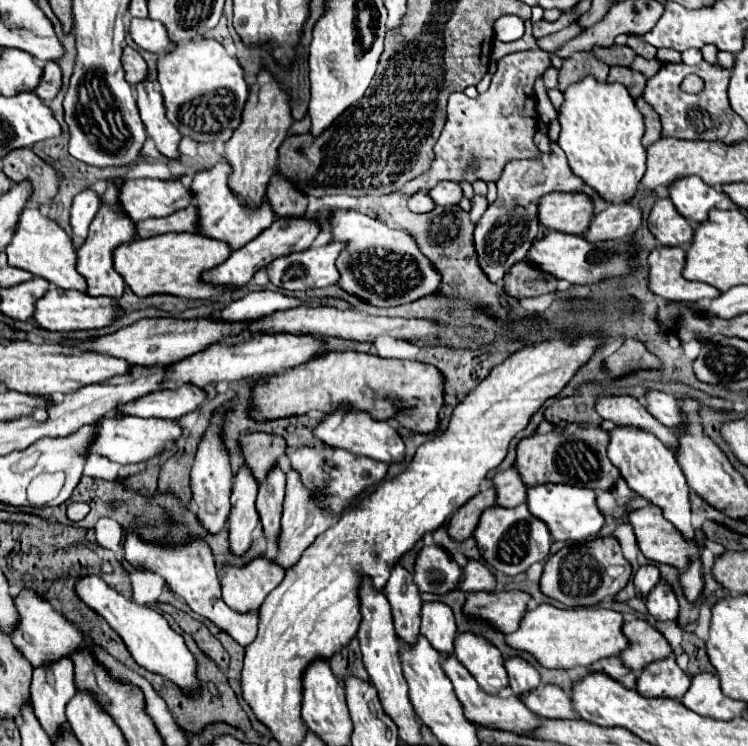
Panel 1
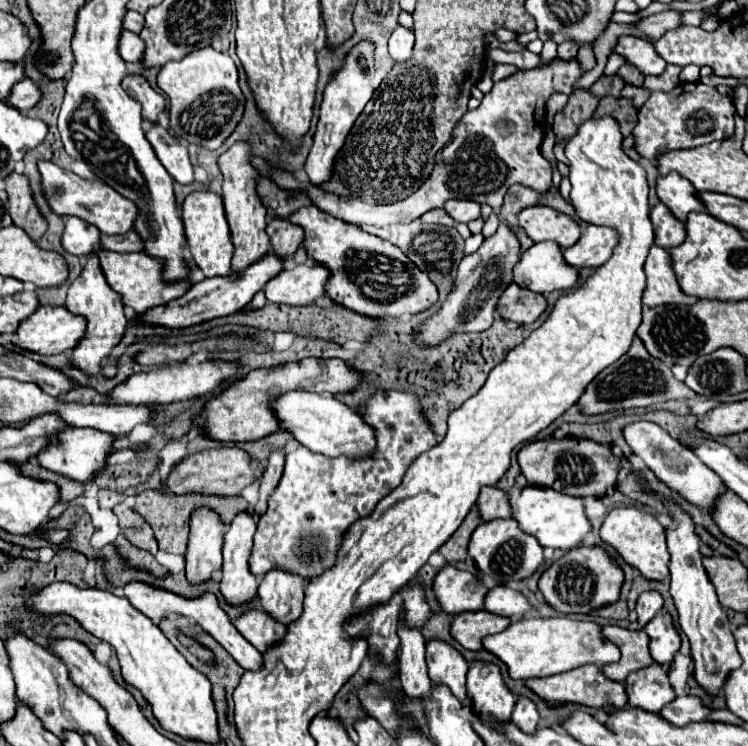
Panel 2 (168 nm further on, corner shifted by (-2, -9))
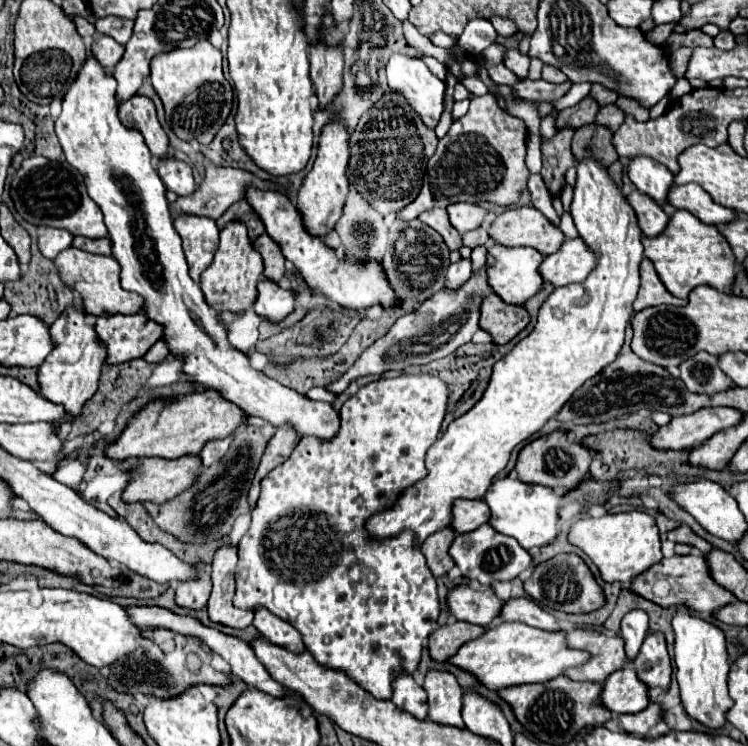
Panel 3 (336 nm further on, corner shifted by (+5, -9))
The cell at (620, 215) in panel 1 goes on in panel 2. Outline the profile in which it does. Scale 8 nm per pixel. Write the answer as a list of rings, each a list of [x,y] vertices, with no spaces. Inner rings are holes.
[[[587,226],[579,242],[573,244],[573,248],[563,250],[563,258],[569,266],[577,270],[599,268],[611,258],[615,244],[617,244],[617,232],[613,228]]]

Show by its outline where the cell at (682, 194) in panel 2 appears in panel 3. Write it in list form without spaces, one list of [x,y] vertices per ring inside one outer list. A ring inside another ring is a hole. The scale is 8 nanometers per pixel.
[[[636,156],[628,166],[628,176],[638,190],[654,198],[660,206],[668,204],[668,192],[674,184],[674,174],[666,166],[648,156]]]

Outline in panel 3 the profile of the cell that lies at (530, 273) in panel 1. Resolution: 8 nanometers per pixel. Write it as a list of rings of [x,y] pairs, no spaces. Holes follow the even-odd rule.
[[[490,294],[482,302],[480,326],[488,330],[496,344],[506,344],[530,322],[530,314],[524,306],[506,304],[498,294]]]

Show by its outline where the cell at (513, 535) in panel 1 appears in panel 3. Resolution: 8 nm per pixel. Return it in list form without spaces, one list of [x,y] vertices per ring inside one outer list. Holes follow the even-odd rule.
[[[488,524],[466,534],[458,534],[450,546],[450,556],[466,578],[478,580],[484,586],[490,586],[496,580],[514,580],[520,576],[520,572],[532,566],[532,556],[518,544],[516,538],[504,536]]]

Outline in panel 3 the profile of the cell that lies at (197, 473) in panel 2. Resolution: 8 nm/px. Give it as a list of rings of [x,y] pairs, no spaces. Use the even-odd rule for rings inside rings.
[[[180,456],[174,460],[166,460],[166,458],[144,458],[144,462],[138,466],[138,470],[132,474],[122,498],[126,502],[156,502],[156,504],[164,504],[172,498],[176,498],[178,494],[182,494],[184,490],[192,488],[194,482],[198,480],[198,472],[202,468],[202,460],[198,456]]]

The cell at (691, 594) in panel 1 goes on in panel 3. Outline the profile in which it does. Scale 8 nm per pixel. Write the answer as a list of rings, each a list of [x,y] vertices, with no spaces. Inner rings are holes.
[[[676,608],[672,618],[672,628],[676,634],[674,662],[678,668],[676,678],[680,686],[682,706],[698,722],[710,728],[720,728],[726,722],[726,710],[732,706],[732,698],[728,696],[728,686],[726,686],[730,672],[726,636],[718,626],[702,620],[698,614],[686,608]]]

